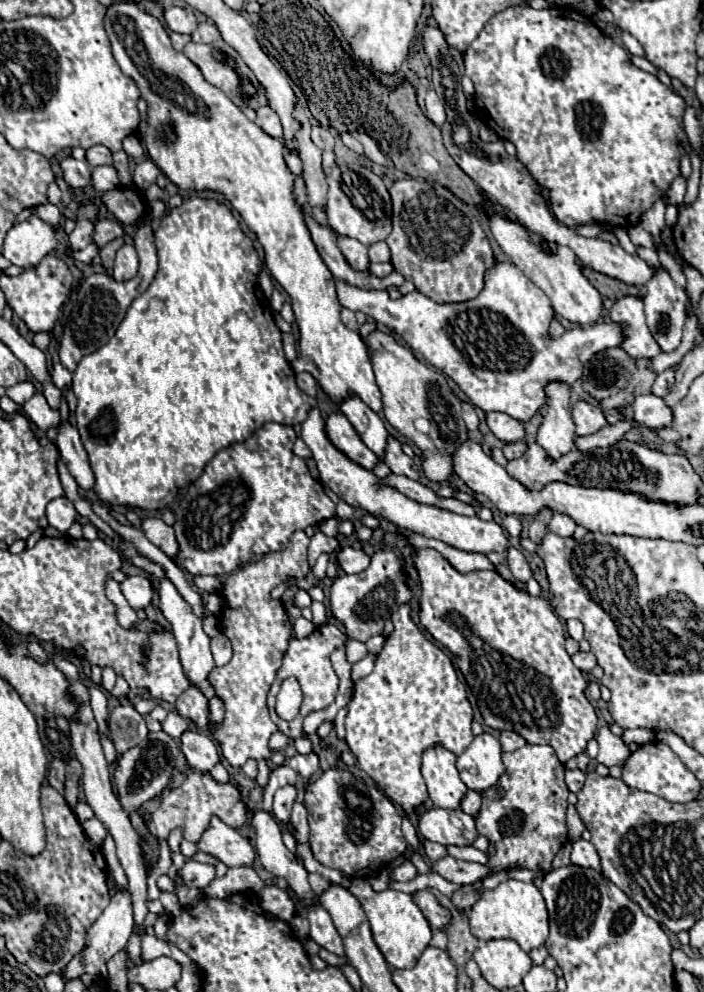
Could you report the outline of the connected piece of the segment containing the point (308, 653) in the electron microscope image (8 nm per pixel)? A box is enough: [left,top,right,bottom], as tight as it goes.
[267,625,346,739]

